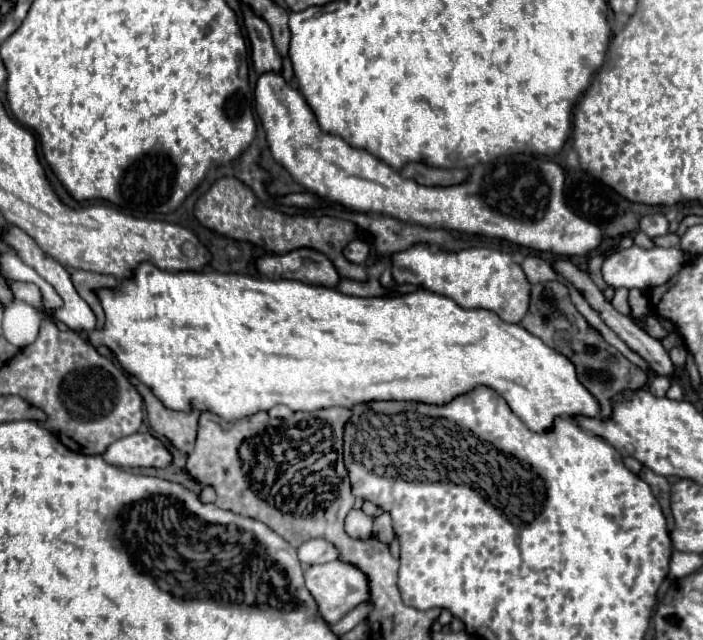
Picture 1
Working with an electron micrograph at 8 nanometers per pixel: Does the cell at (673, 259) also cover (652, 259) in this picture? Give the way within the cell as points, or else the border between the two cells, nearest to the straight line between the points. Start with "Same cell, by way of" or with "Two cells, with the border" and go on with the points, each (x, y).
Same cell, by way of (663, 261)

